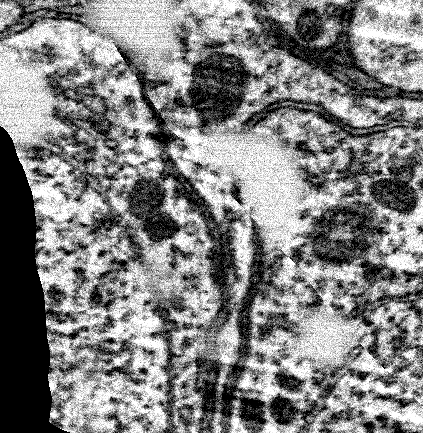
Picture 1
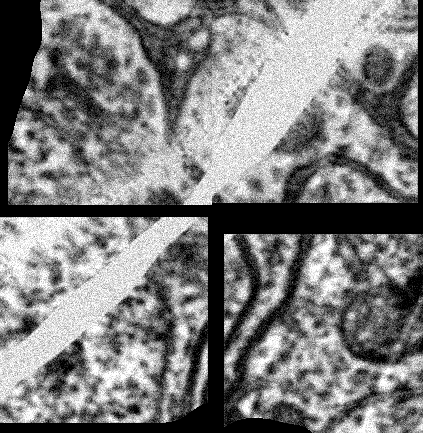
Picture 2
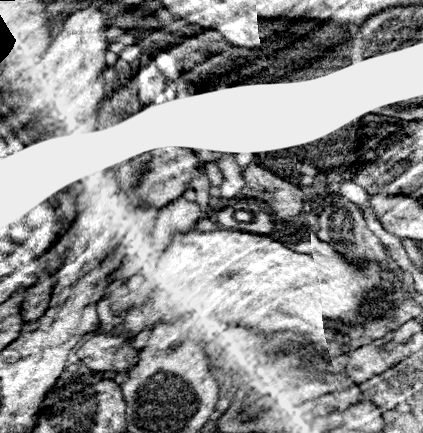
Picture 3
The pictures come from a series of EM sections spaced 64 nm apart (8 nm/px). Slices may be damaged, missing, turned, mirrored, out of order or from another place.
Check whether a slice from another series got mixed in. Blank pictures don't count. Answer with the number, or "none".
3

